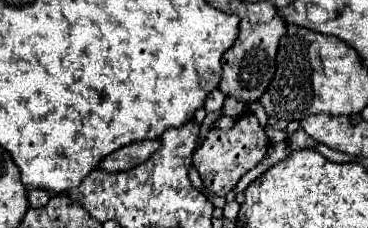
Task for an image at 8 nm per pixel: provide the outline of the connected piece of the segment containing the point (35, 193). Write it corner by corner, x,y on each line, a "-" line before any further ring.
32,188
28,190
28,202
32,208
40,208
40,206
46,206
50,194
46,190
40,190
40,188

